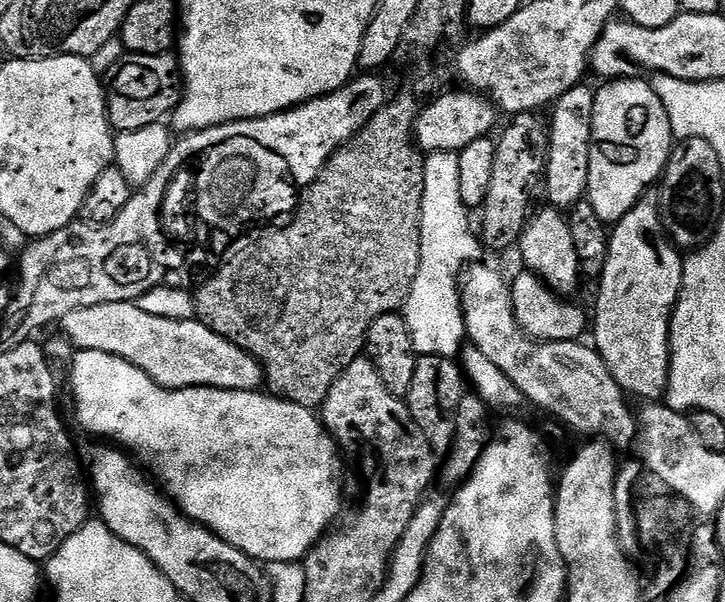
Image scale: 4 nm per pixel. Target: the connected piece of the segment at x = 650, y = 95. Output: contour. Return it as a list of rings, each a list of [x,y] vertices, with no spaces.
[[[612,78],[601,88],[595,89],[594,118],[592,119],[592,145],[590,146],[590,182],[586,199],[598,210],[598,218],[609,226],[616,223],[645,199],[648,187],[655,185],[664,175],[668,164],[668,155],[674,147],[674,126],[666,114],[666,106],[662,98],[652,89],[647,79]]]

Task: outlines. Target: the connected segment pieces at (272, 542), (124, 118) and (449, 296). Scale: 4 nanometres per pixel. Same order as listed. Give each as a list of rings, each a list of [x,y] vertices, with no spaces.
[[[102,350],[77,351],[72,357],[70,369],[72,369],[72,396],[76,399],[76,420],[92,435],[89,437],[103,438],[127,450],[137,461],[145,460],[145,462],[140,462],[147,465],[150,472],[150,467],[152,467],[151,475],[159,481],[168,499],[184,515],[189,516],[195,524],[209,528],[215,536],[222,538],[230,546],[242,550],[253,560],[268,564],[290,562],[291,560],[303,561],[320,537],[337,523],[336,515],[340,512],[340,483],[344,480],[345,461],[336,447],[336,441],[328,435],[319,415],[313,409],[291,404],[289,400],[282,400],[279,396],[265,394],[260,390],[231,392],[221,388],[173,388],[171,390],[160,388],[146,373],[138,370],[138,366],[114,354],[102,354]]]
[[[124,54],[108,68],[106,76],[106,99],[108,120],[117,133],[142,130],[142,126],[159,124],[164,115],[171,113],[180,103],[182,95],[182,73],[180,61],[175,55],[147,56],[146,54]]]
[[[434,152],[424,161],[424,193],[420,211],[420,265],[418,278],[410,290],[408,300],[402,309],[404,321],[414,342],[417,357],[446,356],[456,358],[466,343],[466,325],[464,311],[460,305],[462,299],[462,273],[469,262],[475,261],[482,252],[482,241],[474,231],[474,224],[468,221],[470,209],[462,202],[458,194],[458,155],[454,152]]]

